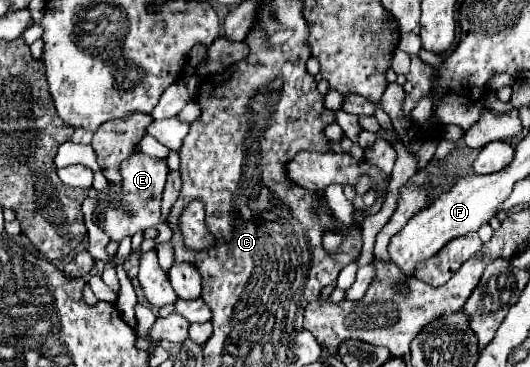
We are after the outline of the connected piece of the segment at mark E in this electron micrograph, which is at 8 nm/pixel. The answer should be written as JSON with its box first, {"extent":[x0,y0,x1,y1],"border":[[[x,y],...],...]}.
{"extent":[94,153,168,241],"border":[[[136,153],[122,163],[120,173],[122,173],[122,187],[110,185],[112,205],[102,211],[102,215],[106,215],[106,221],[98,221],[98,217],[94,217],[96,225],[100,225],[112,237],[112,241],[122,241],[126,235],[134,235],[136,231],[144,231],[148,227],[156,227],[164,231],[166,225],[162,223],[160,201],[168,175],[166,161],[148,157],[144,153]]]}

